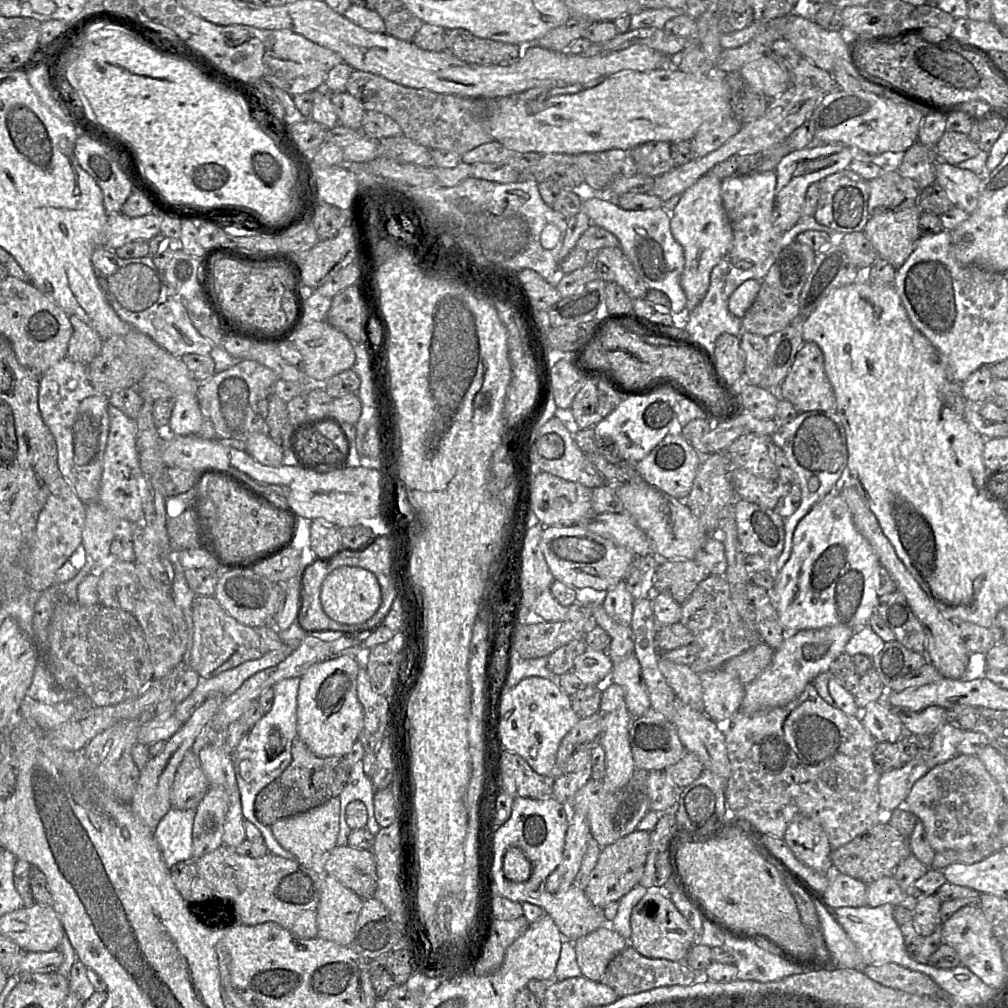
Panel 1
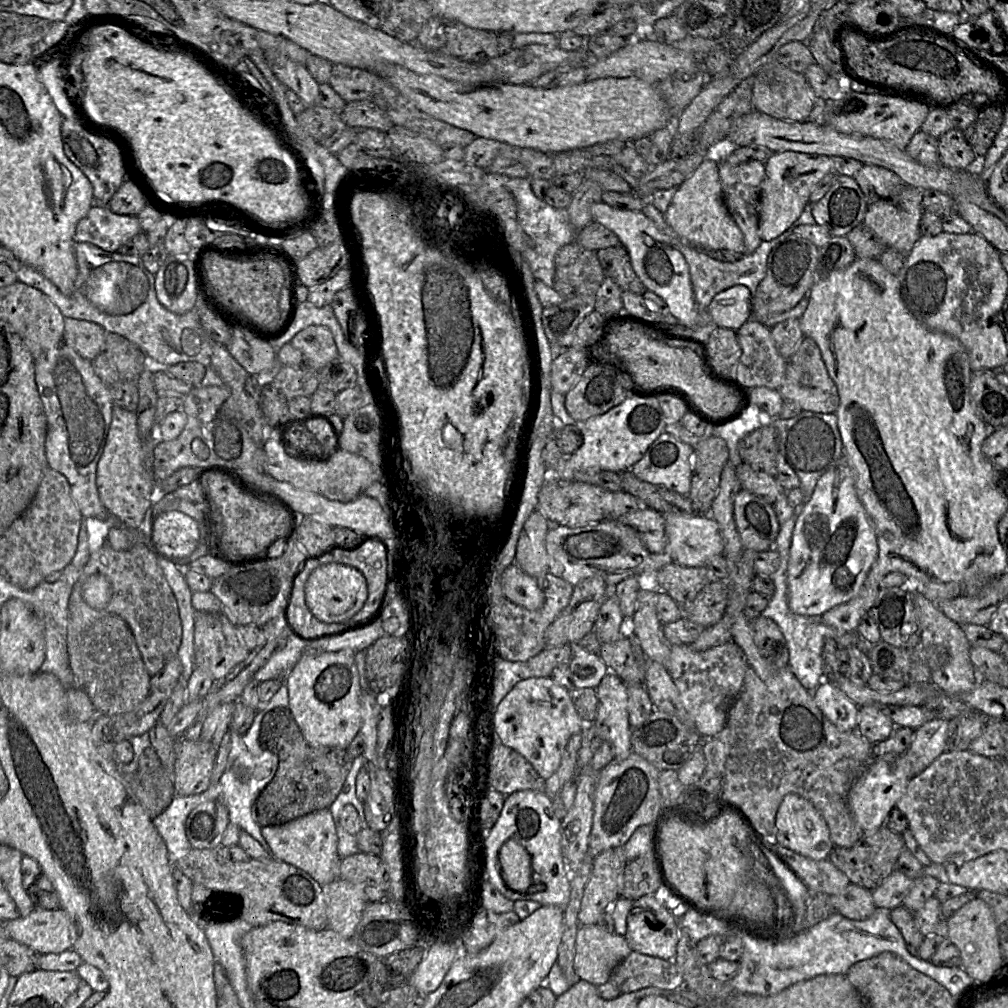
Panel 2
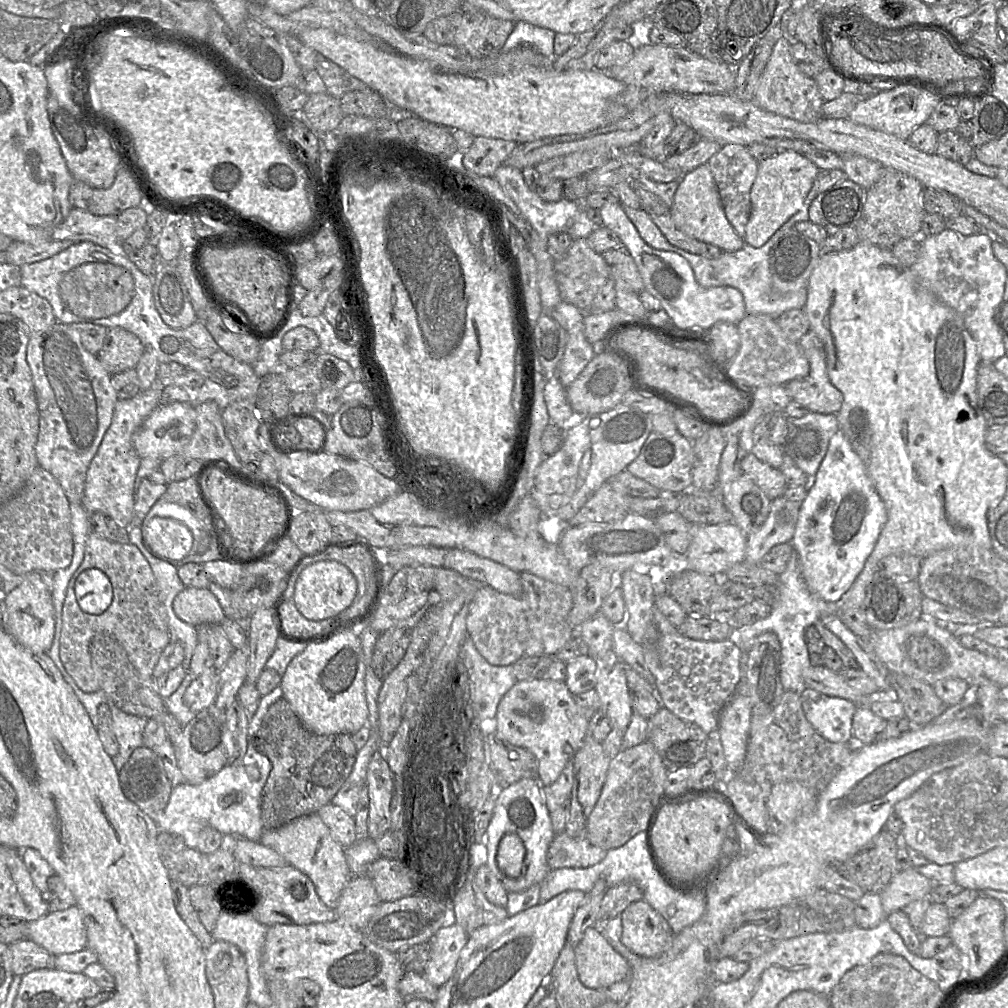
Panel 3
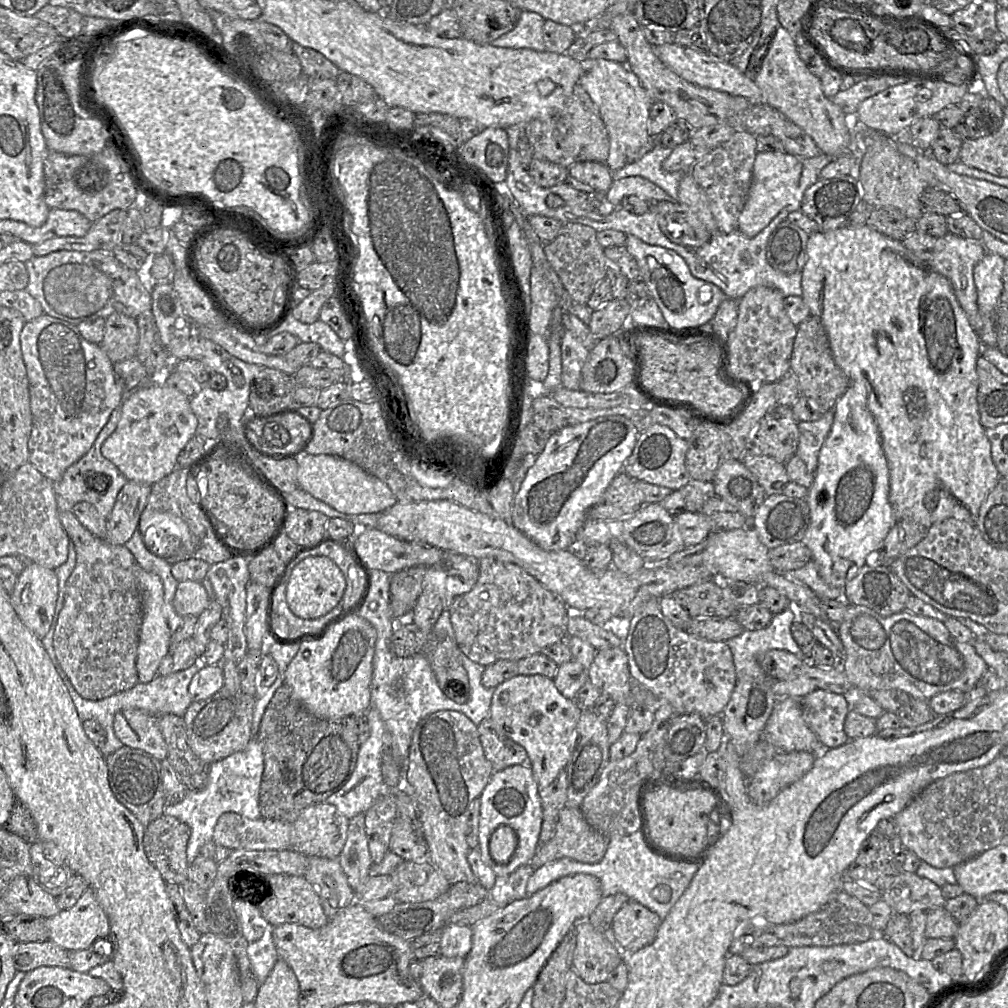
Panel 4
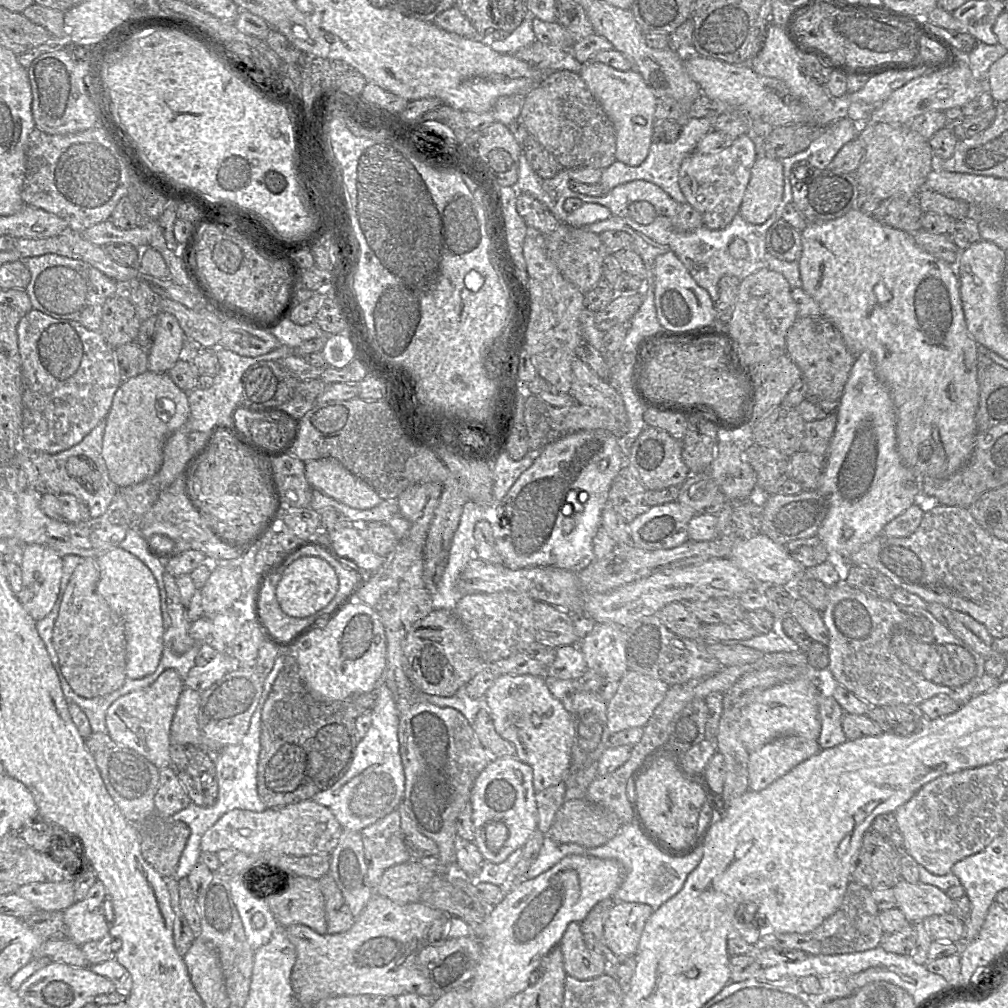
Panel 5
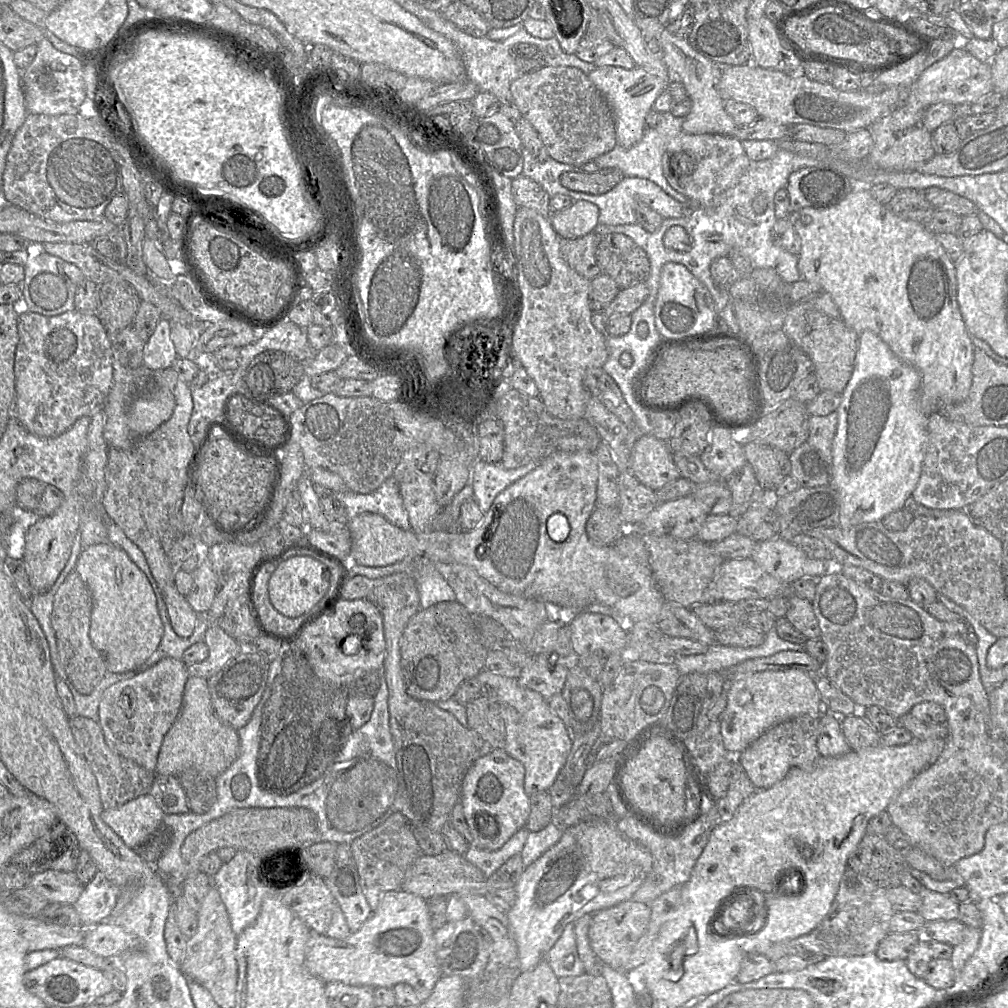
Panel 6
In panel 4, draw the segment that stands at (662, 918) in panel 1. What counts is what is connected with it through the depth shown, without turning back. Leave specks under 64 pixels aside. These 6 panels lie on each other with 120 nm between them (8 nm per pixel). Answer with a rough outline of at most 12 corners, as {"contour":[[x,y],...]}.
{"contour":[[630,900],[611,928],[625,950],[653,943],[661,922]]}

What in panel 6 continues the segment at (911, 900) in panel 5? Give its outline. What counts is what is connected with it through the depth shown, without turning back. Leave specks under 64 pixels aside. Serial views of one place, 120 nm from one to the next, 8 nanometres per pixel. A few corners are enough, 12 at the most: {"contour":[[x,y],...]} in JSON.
{"contour":[[926,888],[918,913],[926,922],[958,919],[960,904]]}

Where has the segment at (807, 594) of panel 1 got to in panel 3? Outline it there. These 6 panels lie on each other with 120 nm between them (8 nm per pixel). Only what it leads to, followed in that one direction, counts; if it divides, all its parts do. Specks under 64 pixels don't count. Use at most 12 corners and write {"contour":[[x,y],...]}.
{"contour":[[838,430],[792,546],[809,591],[839,602],[886,506]]}

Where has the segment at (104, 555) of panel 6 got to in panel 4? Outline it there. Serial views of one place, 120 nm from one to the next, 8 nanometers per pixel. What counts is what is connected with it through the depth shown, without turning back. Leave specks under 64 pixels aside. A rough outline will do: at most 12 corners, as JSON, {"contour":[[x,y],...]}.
{"contour":[[139,566],[143,605],[136,656],[152,681],[171,647],[161,578]]}

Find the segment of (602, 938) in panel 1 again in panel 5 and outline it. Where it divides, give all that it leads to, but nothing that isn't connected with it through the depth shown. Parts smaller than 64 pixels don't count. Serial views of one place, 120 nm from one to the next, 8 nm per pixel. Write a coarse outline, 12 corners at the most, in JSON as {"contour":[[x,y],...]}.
{"contour":[[569,923],[558,946],[567,976],[590,980],[605,959],[586,946],[580,923]]}

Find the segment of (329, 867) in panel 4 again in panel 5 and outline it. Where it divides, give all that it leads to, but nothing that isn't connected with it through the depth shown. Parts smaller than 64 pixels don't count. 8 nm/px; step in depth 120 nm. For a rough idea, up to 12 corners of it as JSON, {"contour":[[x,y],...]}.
{"contour":[[328,872],[318,879],[327,934],[348,931],[355,918]]}

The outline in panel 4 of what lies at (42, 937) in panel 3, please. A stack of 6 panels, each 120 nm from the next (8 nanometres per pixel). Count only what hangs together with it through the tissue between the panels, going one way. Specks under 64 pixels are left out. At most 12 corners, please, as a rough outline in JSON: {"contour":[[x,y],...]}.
{"contour":[[88,887],[47,919],[49,940],[68,951],[110,934]]}

